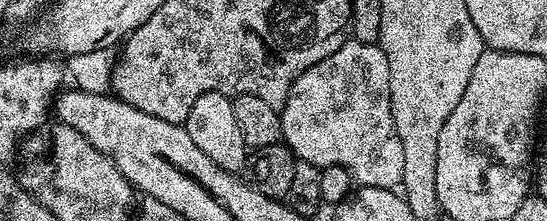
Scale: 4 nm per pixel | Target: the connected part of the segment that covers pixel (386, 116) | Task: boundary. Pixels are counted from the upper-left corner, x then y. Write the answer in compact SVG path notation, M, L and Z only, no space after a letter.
M349 39L322 63L314 63L294 83L280 110L284 132L283 144L291 149L297 161L318 166L337 165L350 171L353 182L360 187L396 189L402 186L402 139L398 139L394 111L390 107L390 63L379 44L371 45Z

